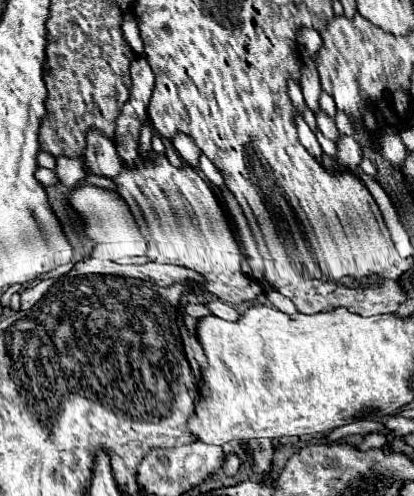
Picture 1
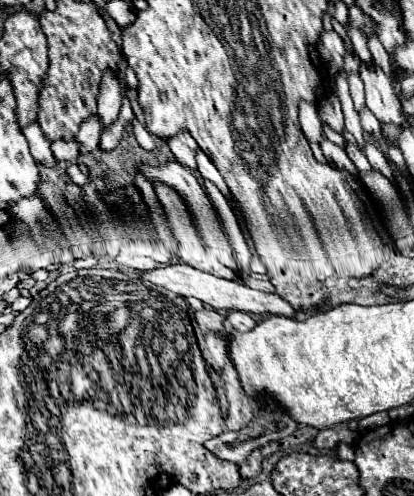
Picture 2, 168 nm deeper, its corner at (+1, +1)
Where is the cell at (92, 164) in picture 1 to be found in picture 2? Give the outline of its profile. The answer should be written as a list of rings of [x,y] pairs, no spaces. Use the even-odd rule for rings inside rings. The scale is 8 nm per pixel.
[[[109,69],[109,73],[103,75],[101,79],[101,93],[99,93],[99,117],[103,121],[105,127],[109,127],[121,109],[121,101],[123,101],[123,93],[121,93],[121,77],[119,77],[119,69],[113,71]]]

